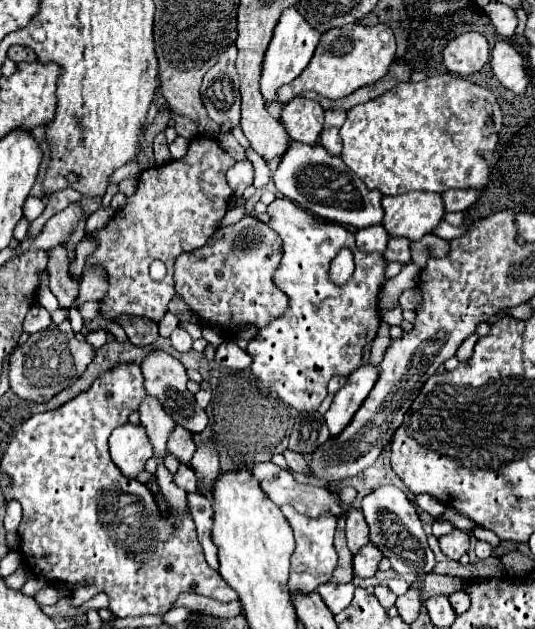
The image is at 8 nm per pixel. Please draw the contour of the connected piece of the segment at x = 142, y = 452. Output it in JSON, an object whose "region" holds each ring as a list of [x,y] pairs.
{"region":[[[120,426],[110,434],[110,456],[118,470],[134,480],[142,470],[146,460],[152,456],[152,448],[142,426]]]}

